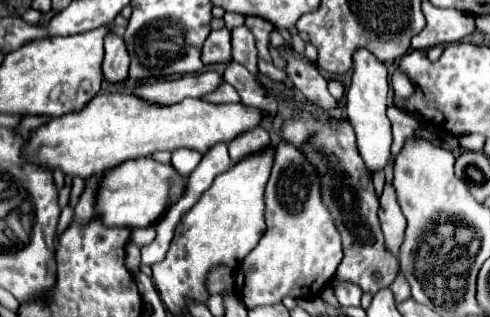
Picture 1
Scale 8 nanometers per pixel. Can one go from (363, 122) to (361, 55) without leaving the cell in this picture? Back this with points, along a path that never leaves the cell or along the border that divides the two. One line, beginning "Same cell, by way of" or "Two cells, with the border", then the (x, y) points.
Same cell, by way of (370, 113), (364, 71)

